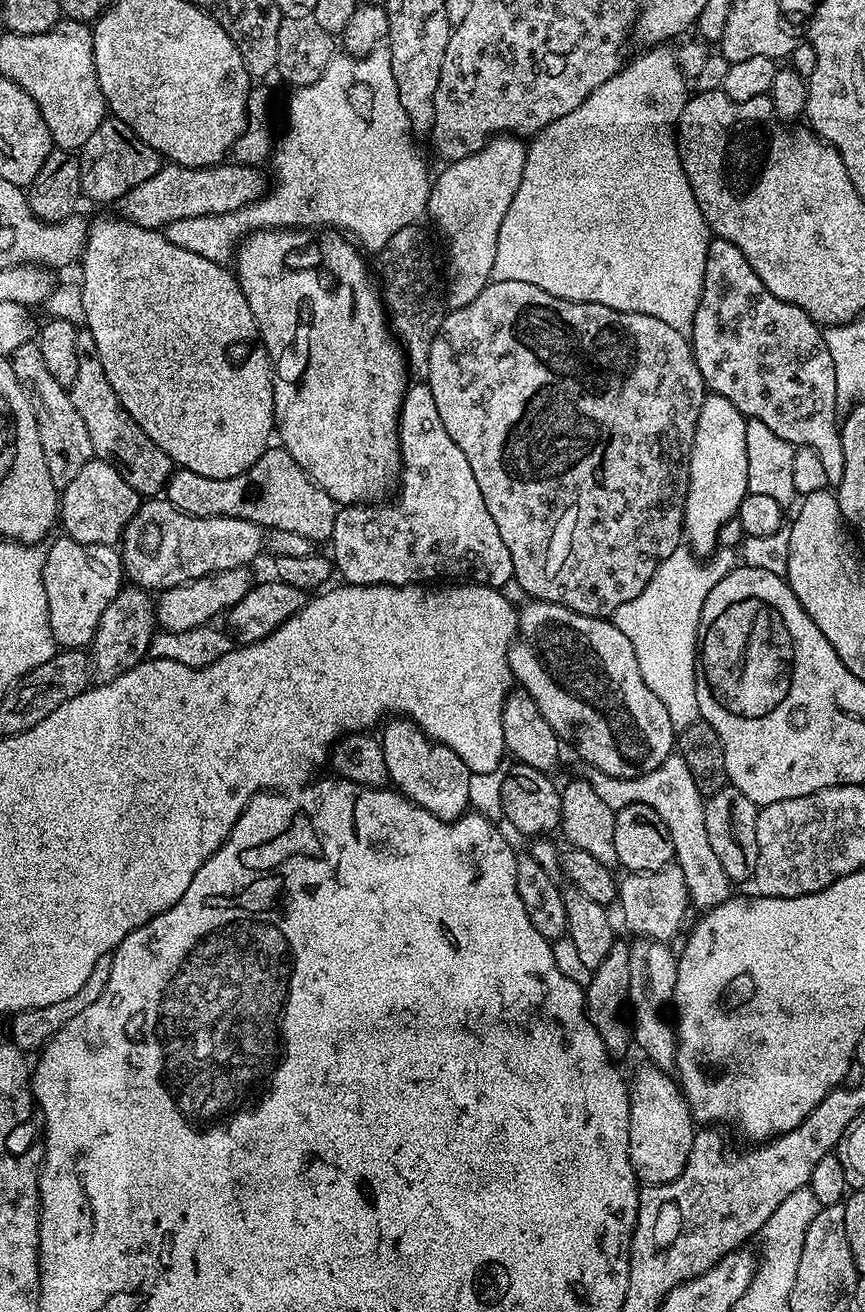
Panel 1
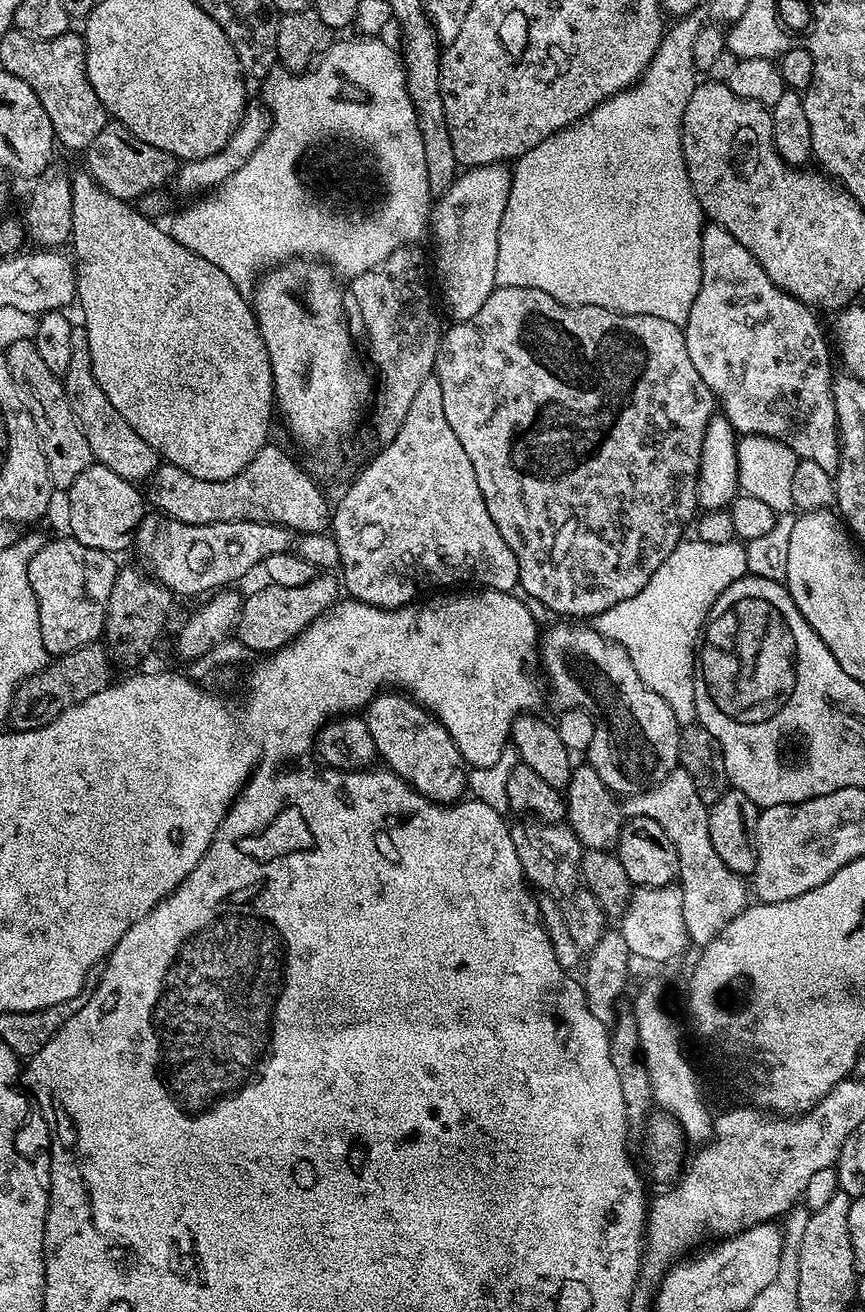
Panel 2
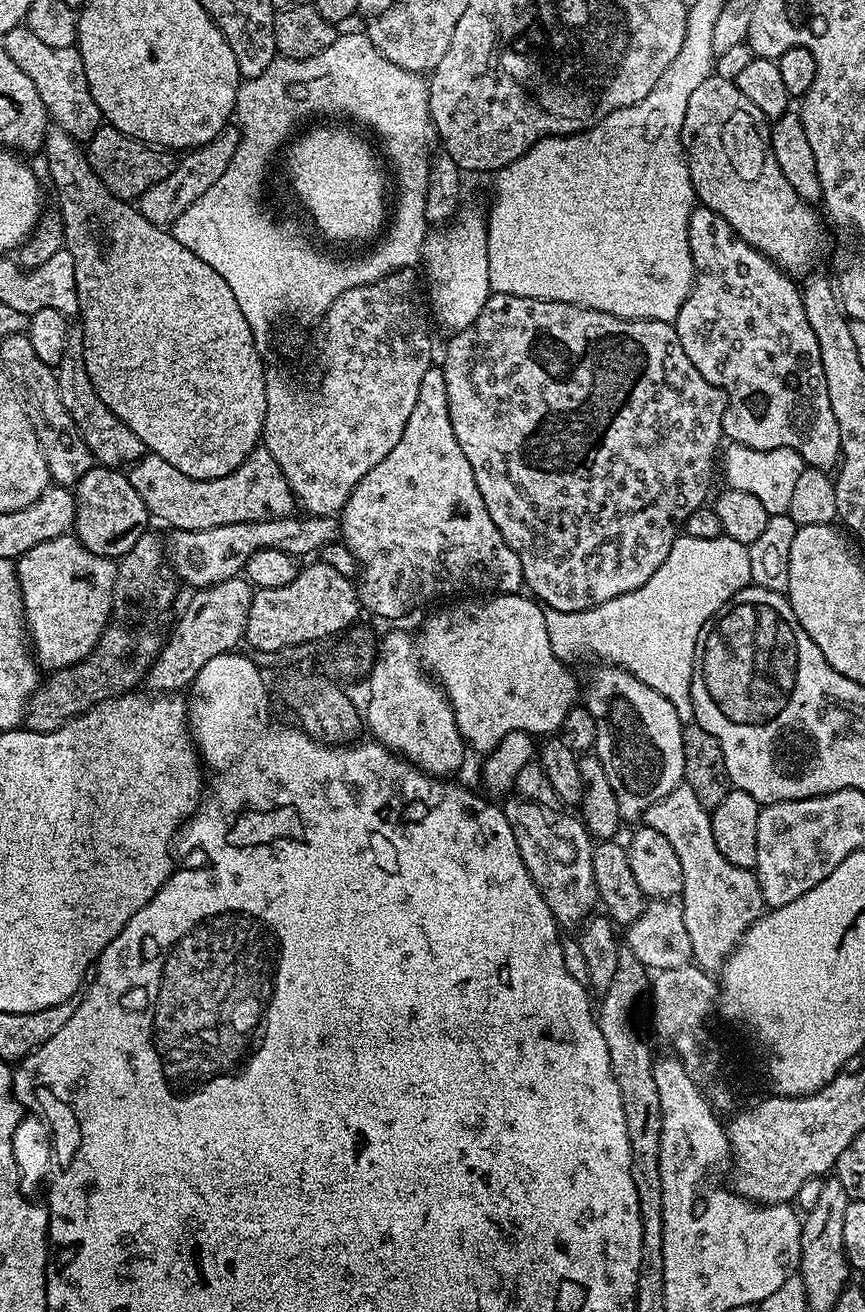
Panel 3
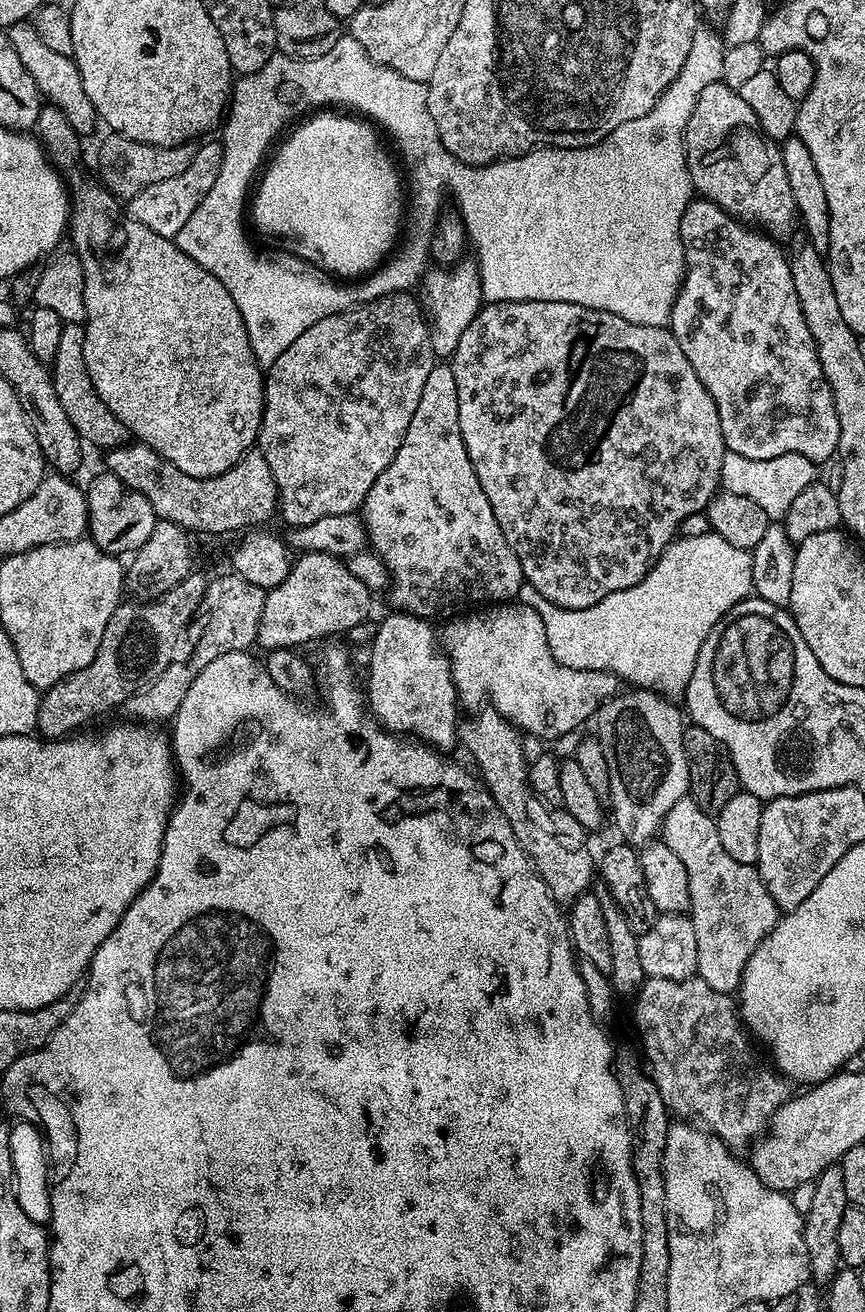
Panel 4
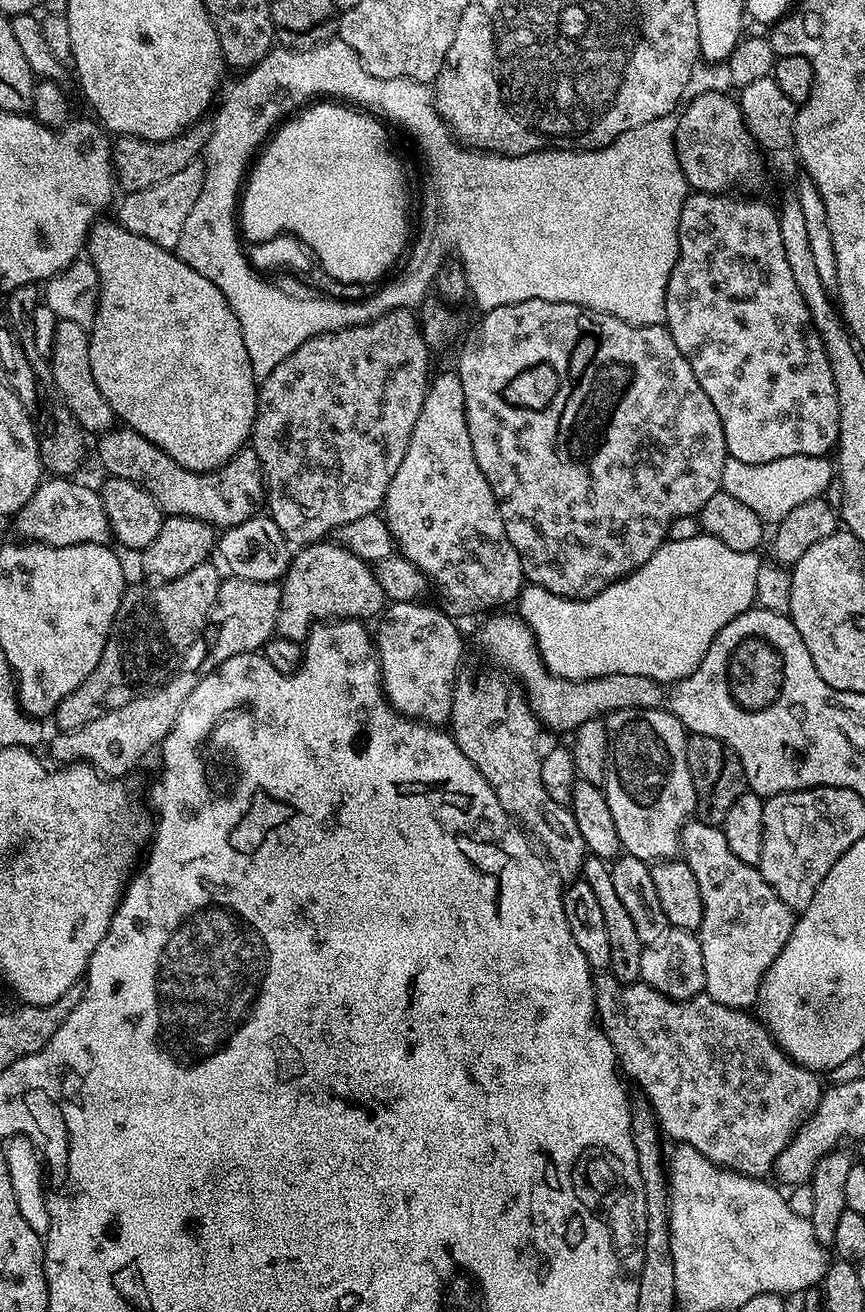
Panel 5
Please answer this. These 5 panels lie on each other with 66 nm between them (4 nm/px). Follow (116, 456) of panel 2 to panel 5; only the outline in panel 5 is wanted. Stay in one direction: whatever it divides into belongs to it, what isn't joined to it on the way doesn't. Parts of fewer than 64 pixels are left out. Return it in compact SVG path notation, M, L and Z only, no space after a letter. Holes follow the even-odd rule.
M56 321L54 346L50 357L51 383L56 384L61 398L64 399L61 400L63 407L67 408L68 413L77 420L85 433L103 434L112 431L117 419L114 410L110 410L106 398L102 398L102 390L98 390L98 386L94 386L94 374L90 374L88 333L89 329L78 326L78 322Z

